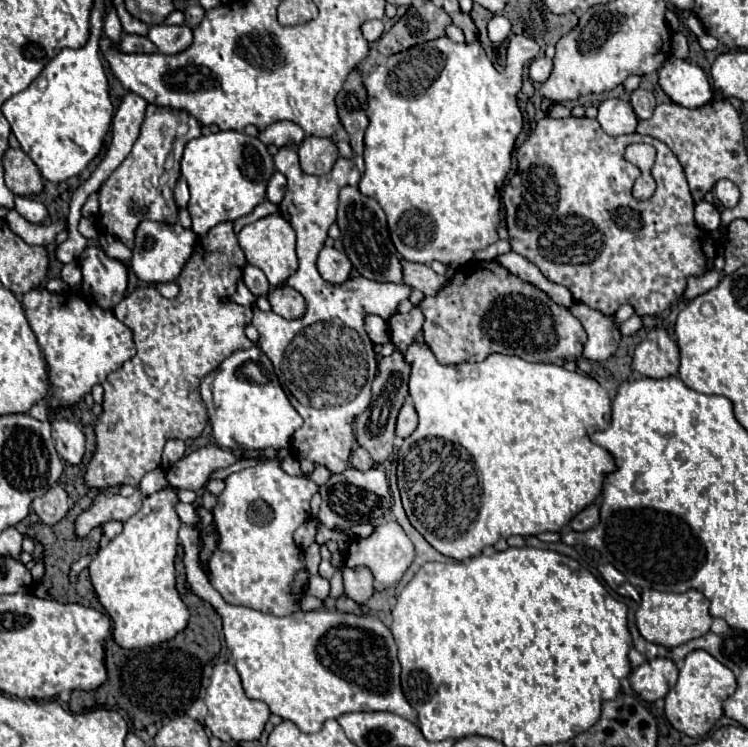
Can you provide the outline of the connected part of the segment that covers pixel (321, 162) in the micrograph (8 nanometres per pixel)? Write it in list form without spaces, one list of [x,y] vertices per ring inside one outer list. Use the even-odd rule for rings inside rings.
[[[305,137],[303,143],[299,145],[299,161],[301,169],[309,175],[325,175],[331,171],[333,163],[339,157],[339,151],[335,143],[327,137]]]

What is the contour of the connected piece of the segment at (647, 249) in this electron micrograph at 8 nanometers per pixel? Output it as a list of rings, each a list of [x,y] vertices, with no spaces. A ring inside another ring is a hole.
[[[543,117],[541,121],[537,121],[537,125],[535,125],[533,133],[527,137],[527,141],[517,149],[517,165],[519,167],[517,167],[515,177],[501,191],[503,205],[505,205],[505,221],[507,221],[511,249],[517,251],[519,255],[527,257],[531,263],[535,263],[549,281],[565,285],[573,293],[575,301],[581,301],[581,303],[585,303],[585,305],[589,305],[593,309],[599,309],[605,315],[613,315],[625,303],[633,305],[637,309],[637,315],[641,315],[641,317],[645,317],[645,315],[659,315],[659,313],[663,313],[667,307],[671,307],[683,295],[689,275],[703,275],[703,273],[713,269],[713,261],[715,261],[715,255],[717,255],[715,253],[715,241],[713,241],[709,231],[703,231],[703,229],[699,229],[695,225],[695,219],[693,219],[695,203],[693,203],[693,197],[689,193],[689,185],[687,185],[685,173],[683,173],[683,167],[677,161],[677,157],[673,155],[673,151],[665,143],[661,143],[659,139],[649,137],[649,135],[639,135],[639,133],[611,137],[611,135],[607,135],[601,129],[597,119],[589,119],[589,117],[565,117],[565,119]],[[629,143],[649,143],[649,145],[653,145],[657,149],[657,159],[655,159],[655,165],[651,167],[651,175],[657,181],[657,189],[645,201],[635,199],[633,193],[631,193],[633,191],[633,183],[641,175],[641,171],[623,157],[625,147]]]

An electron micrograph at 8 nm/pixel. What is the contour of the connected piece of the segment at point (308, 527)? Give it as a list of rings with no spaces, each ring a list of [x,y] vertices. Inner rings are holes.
[[[309,519],[305,521],[297,531],[295,531],[295,541],[301,549],[307,549],[313,541],[315,541],[315,533],[317,533],[317,521]]]

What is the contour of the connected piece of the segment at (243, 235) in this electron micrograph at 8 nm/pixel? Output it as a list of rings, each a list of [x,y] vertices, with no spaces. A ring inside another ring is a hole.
[[[267,215],[239,231],[239,245],[247,257],[247,263],[259,267],[273,287],[283,285],[297,271],[295,255],[295,231],[281,215]]]

